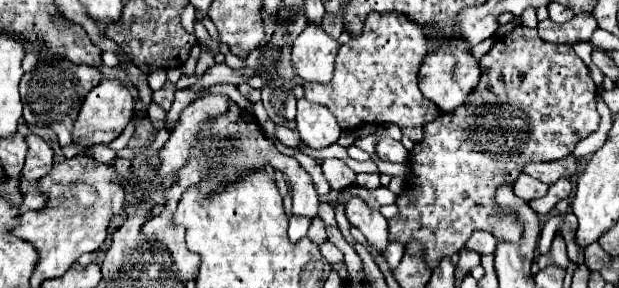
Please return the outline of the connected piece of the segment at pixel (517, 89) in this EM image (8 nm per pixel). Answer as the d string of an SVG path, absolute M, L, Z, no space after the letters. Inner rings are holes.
M518 25L510 35L498 39L480 59L480 71L482 79L464 107L452 115L442 113L438 119L424 125L424 141L416 143L410 153L406 187L396 201L400 215L388 219L388 239L398 241L404 247L412 239L420 241L424 247L422 259L430 269L434 269L442 257L462 251L476 229L494 233L498 241L518 241L522 227L516 221L516 215L506 215L496 209L496 187L502 183L512 185L528 161L556 161L570 155L576 143L594 133L600 123L596 111L596 85L584 61L574 55L570 45L556 47L544 43L536 29ZM478 119L482 119L482 137L480 127L476 127Z

